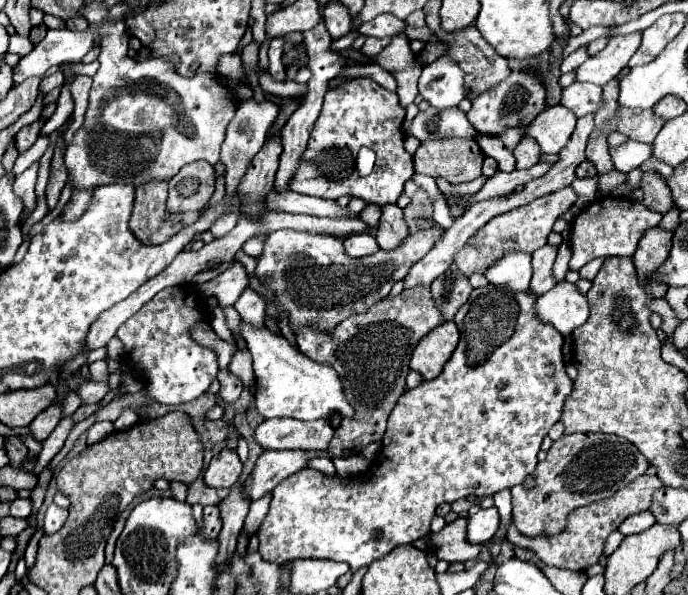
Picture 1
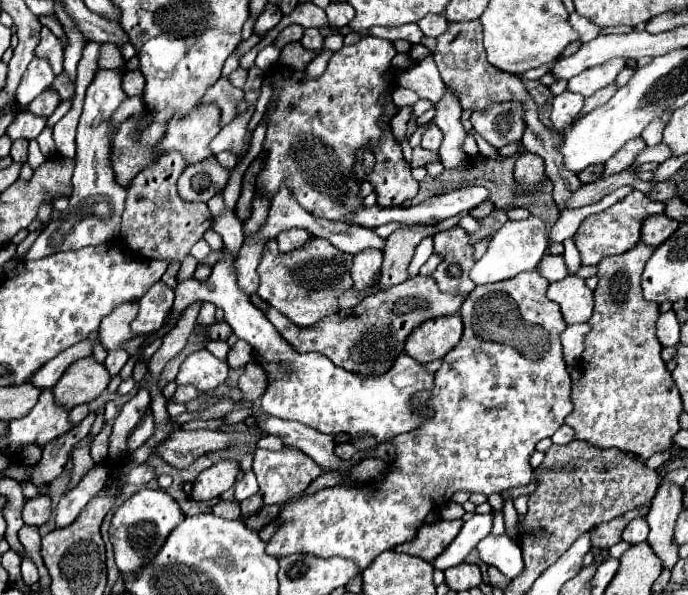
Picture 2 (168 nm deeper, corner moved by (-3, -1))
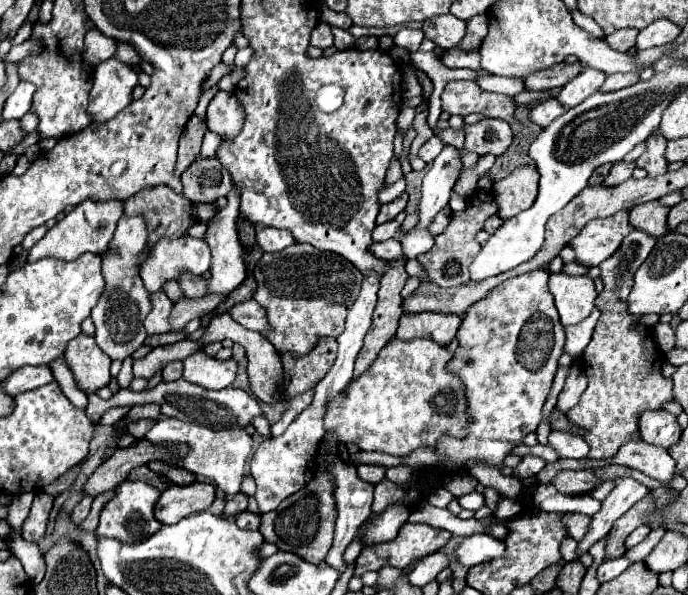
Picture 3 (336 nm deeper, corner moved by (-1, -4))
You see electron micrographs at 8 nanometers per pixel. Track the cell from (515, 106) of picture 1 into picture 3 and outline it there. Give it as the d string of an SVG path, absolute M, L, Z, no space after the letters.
M483 119L479 123L465 127L465 151L475 151L477 155L487 155L487 153L503 155L505 149L511 145L511 141L513 141L513 131L503 119Z

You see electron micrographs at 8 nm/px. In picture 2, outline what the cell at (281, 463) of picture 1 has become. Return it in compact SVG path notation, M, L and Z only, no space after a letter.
M255 494L255 496L251 496L251 498L241 502L241 518L251 518L261 508L263 508L263 498L261 498L261 494Z

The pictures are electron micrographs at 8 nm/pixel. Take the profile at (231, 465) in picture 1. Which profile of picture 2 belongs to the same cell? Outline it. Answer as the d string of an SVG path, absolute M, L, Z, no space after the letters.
M221 460L211 468L203 470L197 480L193 482L193 490L189 494L191 500L205 502L221 496L235 484L235 476L239 472L239 464L233 460Z

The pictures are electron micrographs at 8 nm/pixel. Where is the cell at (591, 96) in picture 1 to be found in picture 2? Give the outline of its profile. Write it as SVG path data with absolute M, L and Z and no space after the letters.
M565 90L563 94L553 98L553 108L551 108L551 122L555 126L555 130L563 130L567 128L575 116L581 112L583 108L583 96L581 94L573 94L569 90Z

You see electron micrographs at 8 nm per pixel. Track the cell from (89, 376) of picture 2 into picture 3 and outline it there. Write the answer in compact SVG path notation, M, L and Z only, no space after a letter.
M77 335L69 349L65 351L65 361L69 363L69 369L77 381L77 387L91 395L97 393L101 387L107 387L111 381L109 375L109 357L101 349L97 349L97 343L89 335Z

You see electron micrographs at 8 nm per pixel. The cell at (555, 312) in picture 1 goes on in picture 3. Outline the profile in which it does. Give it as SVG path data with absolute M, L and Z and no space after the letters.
M551 273L549 291L555 297L555 307L565 327L583 321L595 307L593 301L597 291L593 287L593 279L587 275L571 277L563 273Z

